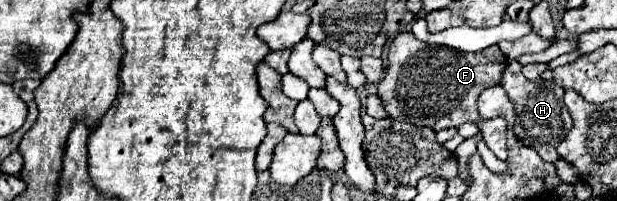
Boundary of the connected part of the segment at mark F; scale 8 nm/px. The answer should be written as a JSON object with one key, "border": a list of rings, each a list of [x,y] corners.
{"border":[[[411,31],[399,33],[389,47],[385,77],[377,85],[377,95],[383,101],[387,115],[397,121],[431,127],[435,131],[459,127],[471,121],[479,127],[487,147],[497,155],[497,159],[505,161],[507,121],[503,117],[483,119],[477,113],[479,93],[491,85],[497,85],[501,81],[503,69],[507,67],[507,57],[499,49],[491,49],[497,47],[489,47],[479,53],[459,53],[459,49],[423,43]]]}

